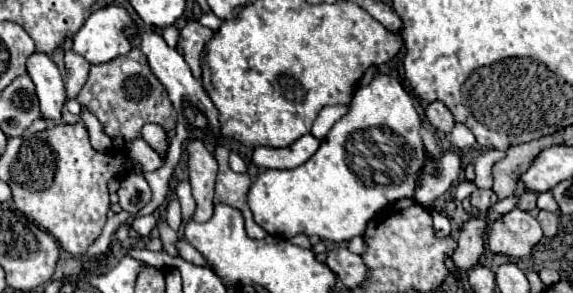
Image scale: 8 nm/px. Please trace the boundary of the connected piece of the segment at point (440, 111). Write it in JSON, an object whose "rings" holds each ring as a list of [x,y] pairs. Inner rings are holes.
{"rings":[[[441,101],[429,103],[427,109],[425,109],[425,115],[427,115],[427,121],[429,121],[435,129],[439,129],[439,131],[443,131],[443,133],[451,133],[451,129],[455,127],[453,113],[451,113]]]}

